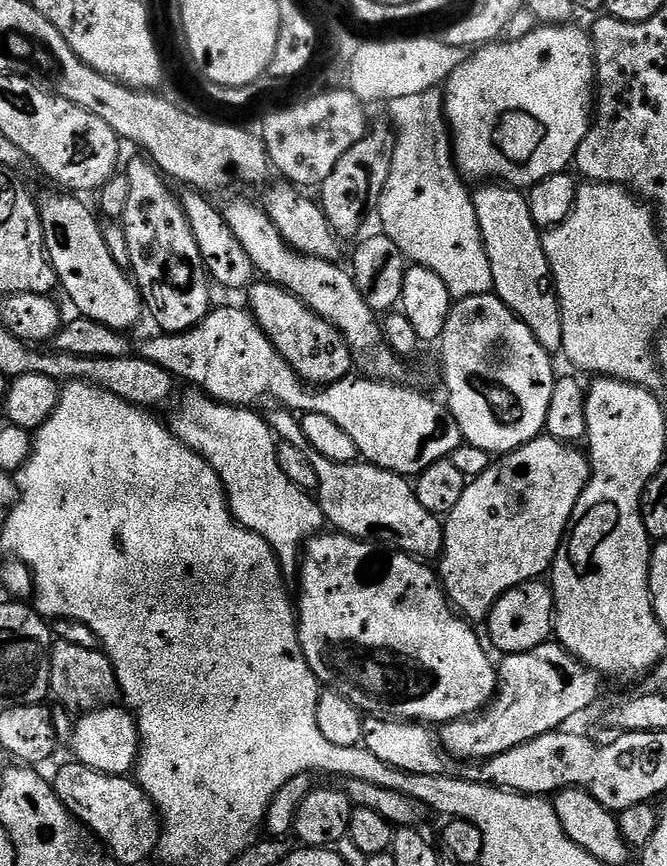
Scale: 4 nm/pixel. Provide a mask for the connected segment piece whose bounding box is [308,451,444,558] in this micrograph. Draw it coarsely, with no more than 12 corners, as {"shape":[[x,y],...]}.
{"shape":[[308,452],[337,533],[417,558],[444,550],[441,517],[376,464]]}

